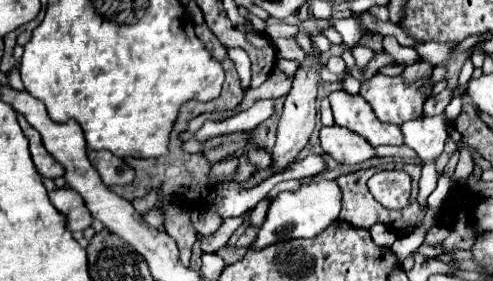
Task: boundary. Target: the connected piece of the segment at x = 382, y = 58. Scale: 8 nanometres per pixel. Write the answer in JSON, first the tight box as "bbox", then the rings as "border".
{"bbox":[362,51,396,79],"border":[[[380,51],[380,53],[374,53],[374,59],[362,69],[364,71],[364,77],[366,79],[370,79],[380,67],[384,67],[384,65],[390,65],[390,63],[396,63],[396,59],[392,57],[392,55],[388,55],[386,51]]]}

